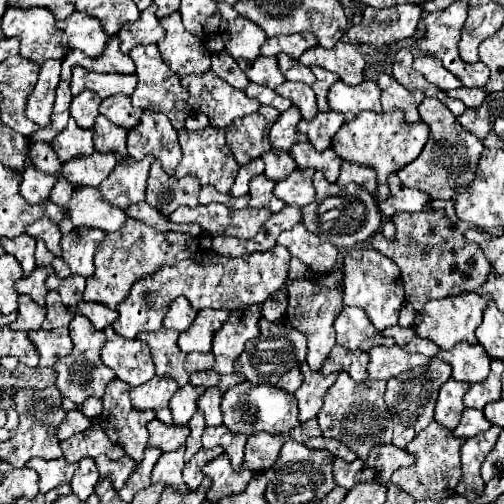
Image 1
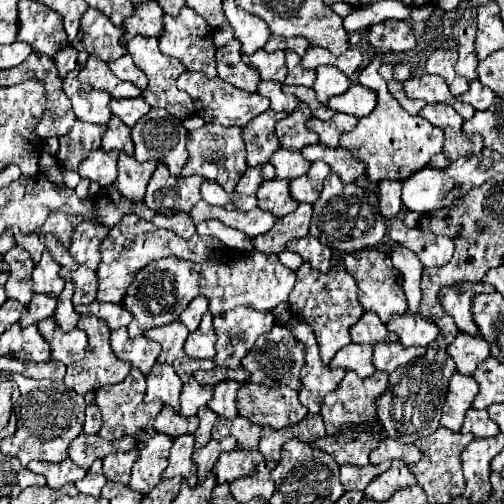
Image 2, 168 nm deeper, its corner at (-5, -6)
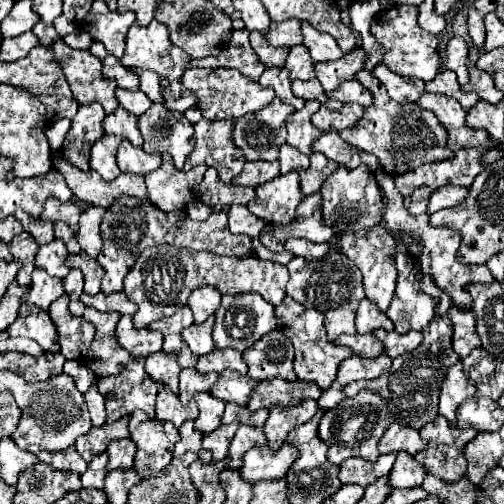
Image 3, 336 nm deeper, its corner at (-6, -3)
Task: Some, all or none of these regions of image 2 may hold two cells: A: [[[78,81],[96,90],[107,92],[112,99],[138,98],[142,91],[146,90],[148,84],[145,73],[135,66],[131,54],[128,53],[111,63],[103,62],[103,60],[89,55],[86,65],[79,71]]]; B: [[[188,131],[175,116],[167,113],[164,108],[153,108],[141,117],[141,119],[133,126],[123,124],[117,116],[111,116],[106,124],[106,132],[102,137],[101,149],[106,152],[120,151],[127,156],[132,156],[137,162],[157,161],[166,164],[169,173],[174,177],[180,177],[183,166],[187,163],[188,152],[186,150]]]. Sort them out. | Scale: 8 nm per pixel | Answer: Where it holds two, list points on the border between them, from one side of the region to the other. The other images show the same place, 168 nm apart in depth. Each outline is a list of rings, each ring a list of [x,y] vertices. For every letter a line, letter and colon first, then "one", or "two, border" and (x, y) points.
A: two, border (108, 63), (107, 66), (120, 79), (131, 81), (142, 90)
B: two, border (132, 128), (131, 139), (134, 156)

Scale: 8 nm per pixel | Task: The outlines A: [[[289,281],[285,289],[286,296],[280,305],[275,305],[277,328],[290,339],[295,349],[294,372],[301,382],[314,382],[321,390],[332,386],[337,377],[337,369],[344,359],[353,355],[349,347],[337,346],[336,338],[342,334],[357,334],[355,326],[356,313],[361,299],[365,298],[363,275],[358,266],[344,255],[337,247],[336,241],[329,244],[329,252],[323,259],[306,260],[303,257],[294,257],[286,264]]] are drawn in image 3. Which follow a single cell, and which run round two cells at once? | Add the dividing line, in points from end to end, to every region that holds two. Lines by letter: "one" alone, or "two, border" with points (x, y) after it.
A: two, border (286, 296), (307, 307), (318, 309), (323, 314), (323, 327), (327, 338), (334, 342)

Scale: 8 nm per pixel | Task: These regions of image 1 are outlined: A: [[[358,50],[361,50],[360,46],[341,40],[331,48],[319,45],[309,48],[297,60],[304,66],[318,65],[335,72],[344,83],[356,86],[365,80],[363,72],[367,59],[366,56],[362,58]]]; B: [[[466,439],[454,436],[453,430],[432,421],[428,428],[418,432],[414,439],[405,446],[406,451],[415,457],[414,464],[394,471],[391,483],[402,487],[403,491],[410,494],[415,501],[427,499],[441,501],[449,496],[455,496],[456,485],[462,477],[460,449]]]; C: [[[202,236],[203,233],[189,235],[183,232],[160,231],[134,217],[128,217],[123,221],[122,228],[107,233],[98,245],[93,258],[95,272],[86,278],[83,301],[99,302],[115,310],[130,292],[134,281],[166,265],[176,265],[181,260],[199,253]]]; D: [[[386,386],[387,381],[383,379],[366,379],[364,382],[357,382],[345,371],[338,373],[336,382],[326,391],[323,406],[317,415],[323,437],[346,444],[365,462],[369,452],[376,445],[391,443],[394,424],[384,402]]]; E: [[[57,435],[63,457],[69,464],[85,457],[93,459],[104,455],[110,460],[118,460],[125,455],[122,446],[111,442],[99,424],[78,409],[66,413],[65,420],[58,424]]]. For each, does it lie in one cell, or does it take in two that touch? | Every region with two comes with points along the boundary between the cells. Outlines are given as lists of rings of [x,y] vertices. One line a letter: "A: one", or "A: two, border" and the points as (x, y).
A: one
B: one
C: one
D: one
E: two, border (94, 422), (83, 431), (73, 433), (61, 441)

